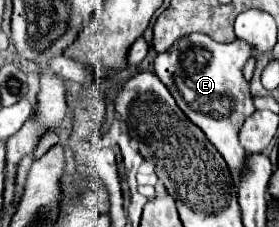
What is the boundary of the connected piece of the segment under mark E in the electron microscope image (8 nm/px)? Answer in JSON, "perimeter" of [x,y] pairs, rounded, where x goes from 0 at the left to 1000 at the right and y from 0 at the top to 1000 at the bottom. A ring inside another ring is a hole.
{"perimeter":[[[677,150],[556,256],[556,326],[606,388],[670,520],[706,546],[749,626],[792,670],[828,758],[864,749],[871,731],[878,661],[857,634],[857,573],[878,520],[914,493],[892,370],[871,344],[871,291],[892,238],[900,220],[871,176],[785,194],[742,150]]]}

